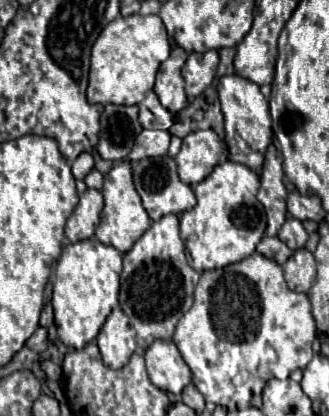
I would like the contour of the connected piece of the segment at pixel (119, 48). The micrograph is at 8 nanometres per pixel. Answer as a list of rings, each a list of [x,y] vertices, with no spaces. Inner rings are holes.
[[[118,16],[98,36],[92,46],[88,102],[90,104],[140,104],[148,90],[154,88],[154,78],[160,64],[168,58],[170,44],[160,16]]]

